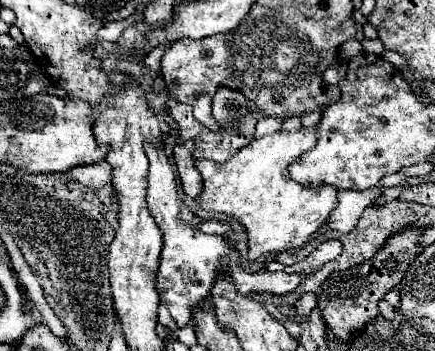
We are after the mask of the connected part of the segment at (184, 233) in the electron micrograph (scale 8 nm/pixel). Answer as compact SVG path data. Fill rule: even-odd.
M163 132L157 138L157 142L145 142L145 152L149 158L147 204L149 204L149 210L151 210L157 226L163 232L163 250L161 250L161 260L159 260L157 292L159 292L161 302L167 304L173 320L179 326L189 324L193 306L211 292L215 278L221 270L229 270L231 280L237 284L237 290L243 296L261 294L261 292L269 292L273 296L283 296L283 294L293 292L307 278L305 272L301 272L301 274L287 274L287 272L255 272L255 274L251 274L251 272L245 272L240 263L239 253L228 242L225 242L221 236L203 234L195 228L195 224L201 220L179 198L173 164L165 154L165 140L167 138L169 138L169 132Z

